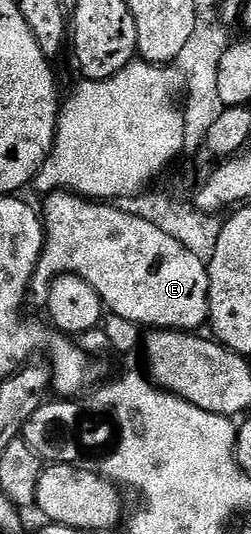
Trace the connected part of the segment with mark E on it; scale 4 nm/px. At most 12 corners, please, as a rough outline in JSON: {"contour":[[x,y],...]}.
{"contour":[[69,192],[45,199],[30,281],[77,274],[143,328],[201,331],[210,271],[160,228]]}

